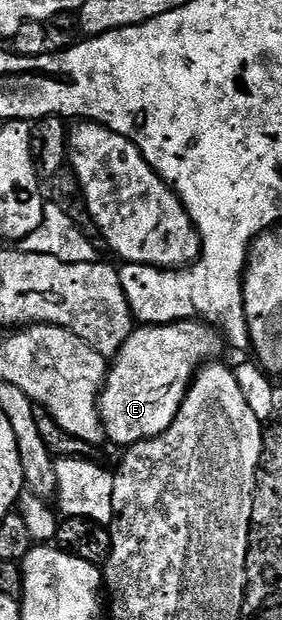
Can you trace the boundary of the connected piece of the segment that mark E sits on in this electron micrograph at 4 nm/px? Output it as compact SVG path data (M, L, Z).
M198 319L174 321L168 325L143 325L131 333L121 351L115 354L107 370L107 381L99 394L99 417L108 442L130 447L142 441L152 441L173 423L177 411L187 394L187 388L195 380L196 373L208 363L214 362L225 349L225 341L214 325Z

